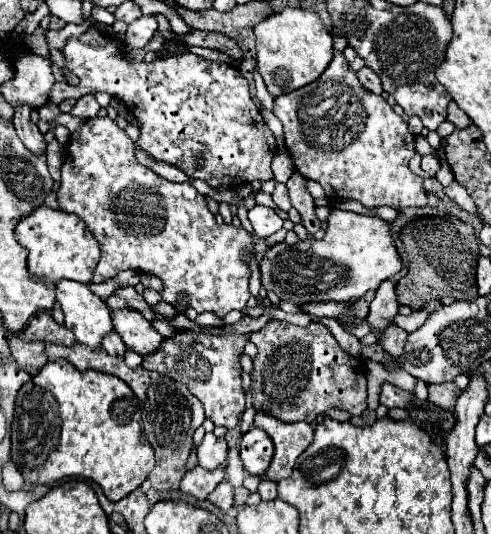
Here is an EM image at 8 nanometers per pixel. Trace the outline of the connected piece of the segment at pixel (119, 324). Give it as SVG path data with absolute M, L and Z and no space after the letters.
M112 310L112 324L122 336L126 348L142 358L160 350L164 338L142 318L142 314L134 314L134 310Z

